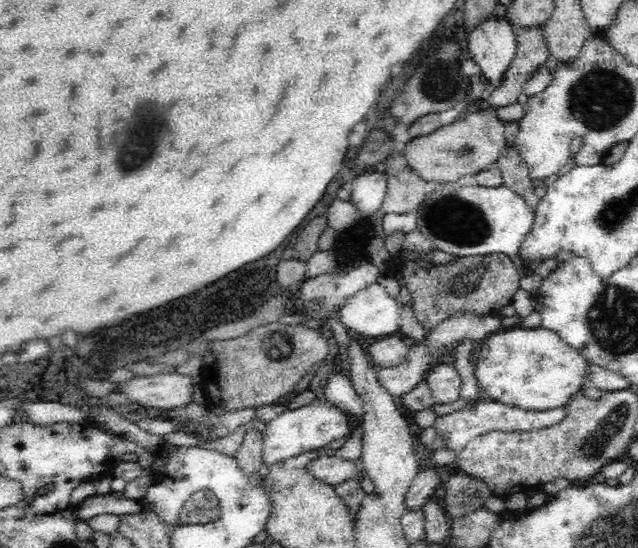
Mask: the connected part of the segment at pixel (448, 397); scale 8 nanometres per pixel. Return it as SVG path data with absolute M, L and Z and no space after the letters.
M438 362L436 366L432 366L432 370L426 376L426 382L432 390L436 404L450 404L450 402L456 402L458 398L462 398L460 396L462 378L458 376L458 372L452 364Z

